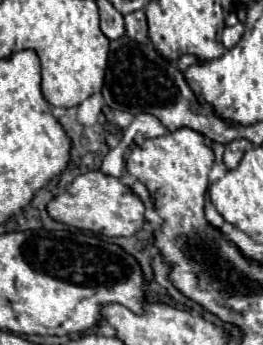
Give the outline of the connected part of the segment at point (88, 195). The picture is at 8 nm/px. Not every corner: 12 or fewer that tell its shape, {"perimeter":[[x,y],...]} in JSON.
{"perimeter":[[78,175],[46,207],[60,223],[130,237],[144,205],[116,177]]}

